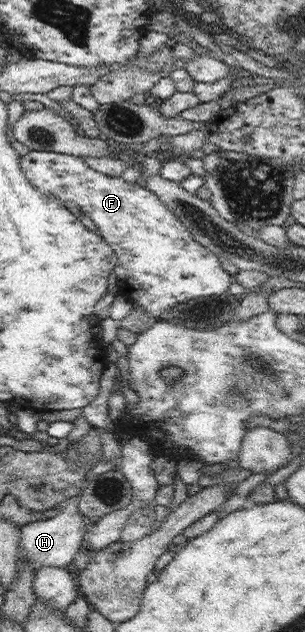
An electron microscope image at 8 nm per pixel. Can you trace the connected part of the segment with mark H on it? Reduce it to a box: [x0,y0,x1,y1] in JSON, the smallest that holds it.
[19,498,92,570]

